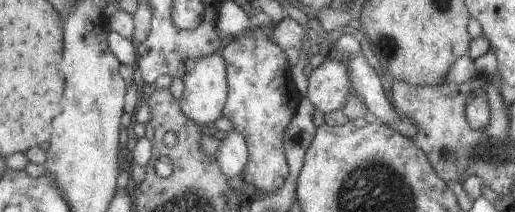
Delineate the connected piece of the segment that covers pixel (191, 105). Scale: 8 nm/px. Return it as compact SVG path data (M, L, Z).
M221 52L200 58L198 61L188 58L185 66L187 72L182 78L185 90L179 100L182 112L187 118L190 118L200 126L203 124L215 124L216 120L223 116L228 97L227 69Z

